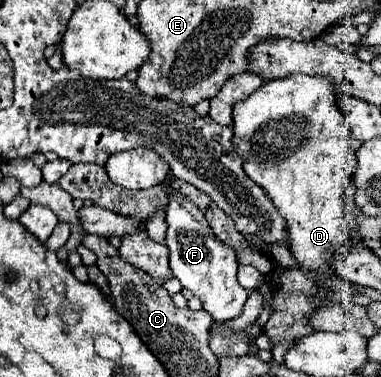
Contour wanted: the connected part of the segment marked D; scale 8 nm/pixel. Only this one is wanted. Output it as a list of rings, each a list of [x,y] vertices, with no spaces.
[[[298,75],[266,81],[246,101],[238,101],[234,105],[232,131],[232,145],[244,161],[242,167],[246,175],[266,191],[266,195],[286,221],[290,253],[296,259],[296,265],[308,273],[316,273],[316,287],[324,289],[322,285],[328,283],[330,277],[336,273],[332,267],[334,253],[346,249],[346,239],[350,237],[344,217],[344,189],[356,169],[354,151],[348,147],[348,125],[338,109],[338,97],[334,95],[330,79]]]

